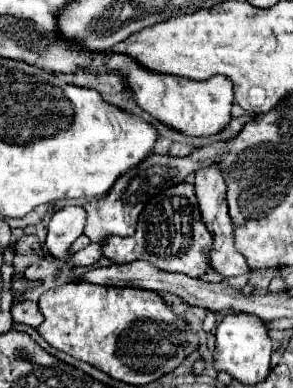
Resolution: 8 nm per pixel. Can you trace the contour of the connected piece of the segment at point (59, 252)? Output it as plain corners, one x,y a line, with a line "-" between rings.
62,207
60,211
56,211
48,223
48,253
68,263
70,267
90,267
96,264
103,256
101,244
90,243
79,251
72,251
72,243
84,231
84,223
86,211
82,207

